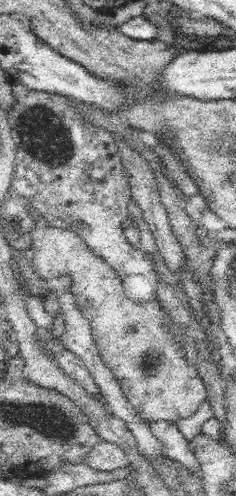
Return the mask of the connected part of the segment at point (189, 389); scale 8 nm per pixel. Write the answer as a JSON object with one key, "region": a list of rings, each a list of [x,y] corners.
{"region":[[[48,226],[37,229],[33,233],[33,261],[36,272],[50,283],[60,276],[70,276],[72,280],[71,294],[75,297],[75,305],[81,314],[89,321],[93,339],[100,357],[108,369],[120,382],[126,398],[132,407],[144,418],[146,423],[156,420],[176,422],[184,417],[196,413],[200,404],[206,399],[206,387],[202,377],[186,359],[180,347],[172,340],[169,332],[164,328],[167,322],[165,311],[159,302],[134,303],[125,294],[122,281],[116,271],[112,270],[99,258],[84,242],[84,239],[74,230],[64,230]]]}

